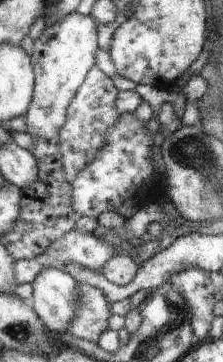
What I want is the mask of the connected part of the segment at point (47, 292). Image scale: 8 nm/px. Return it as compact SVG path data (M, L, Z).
M47 268L33 280L30 304L49 332L68 330L75 317L76 283L72 274L55 268Z

